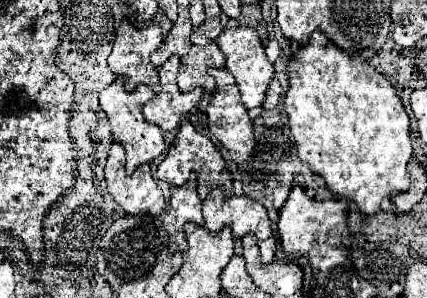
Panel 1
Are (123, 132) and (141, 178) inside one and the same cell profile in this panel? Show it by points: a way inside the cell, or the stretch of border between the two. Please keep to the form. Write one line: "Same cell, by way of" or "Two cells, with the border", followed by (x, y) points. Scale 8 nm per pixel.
Two cells, with the border (115, 142), (125, 149), (125, 170), (128, 175), (132, 175), (140, 165), (150, 164)

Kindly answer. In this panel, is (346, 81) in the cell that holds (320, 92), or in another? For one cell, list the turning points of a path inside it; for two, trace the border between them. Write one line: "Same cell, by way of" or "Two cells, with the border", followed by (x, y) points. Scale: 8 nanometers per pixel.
Same cell, by way of (334, 94)

